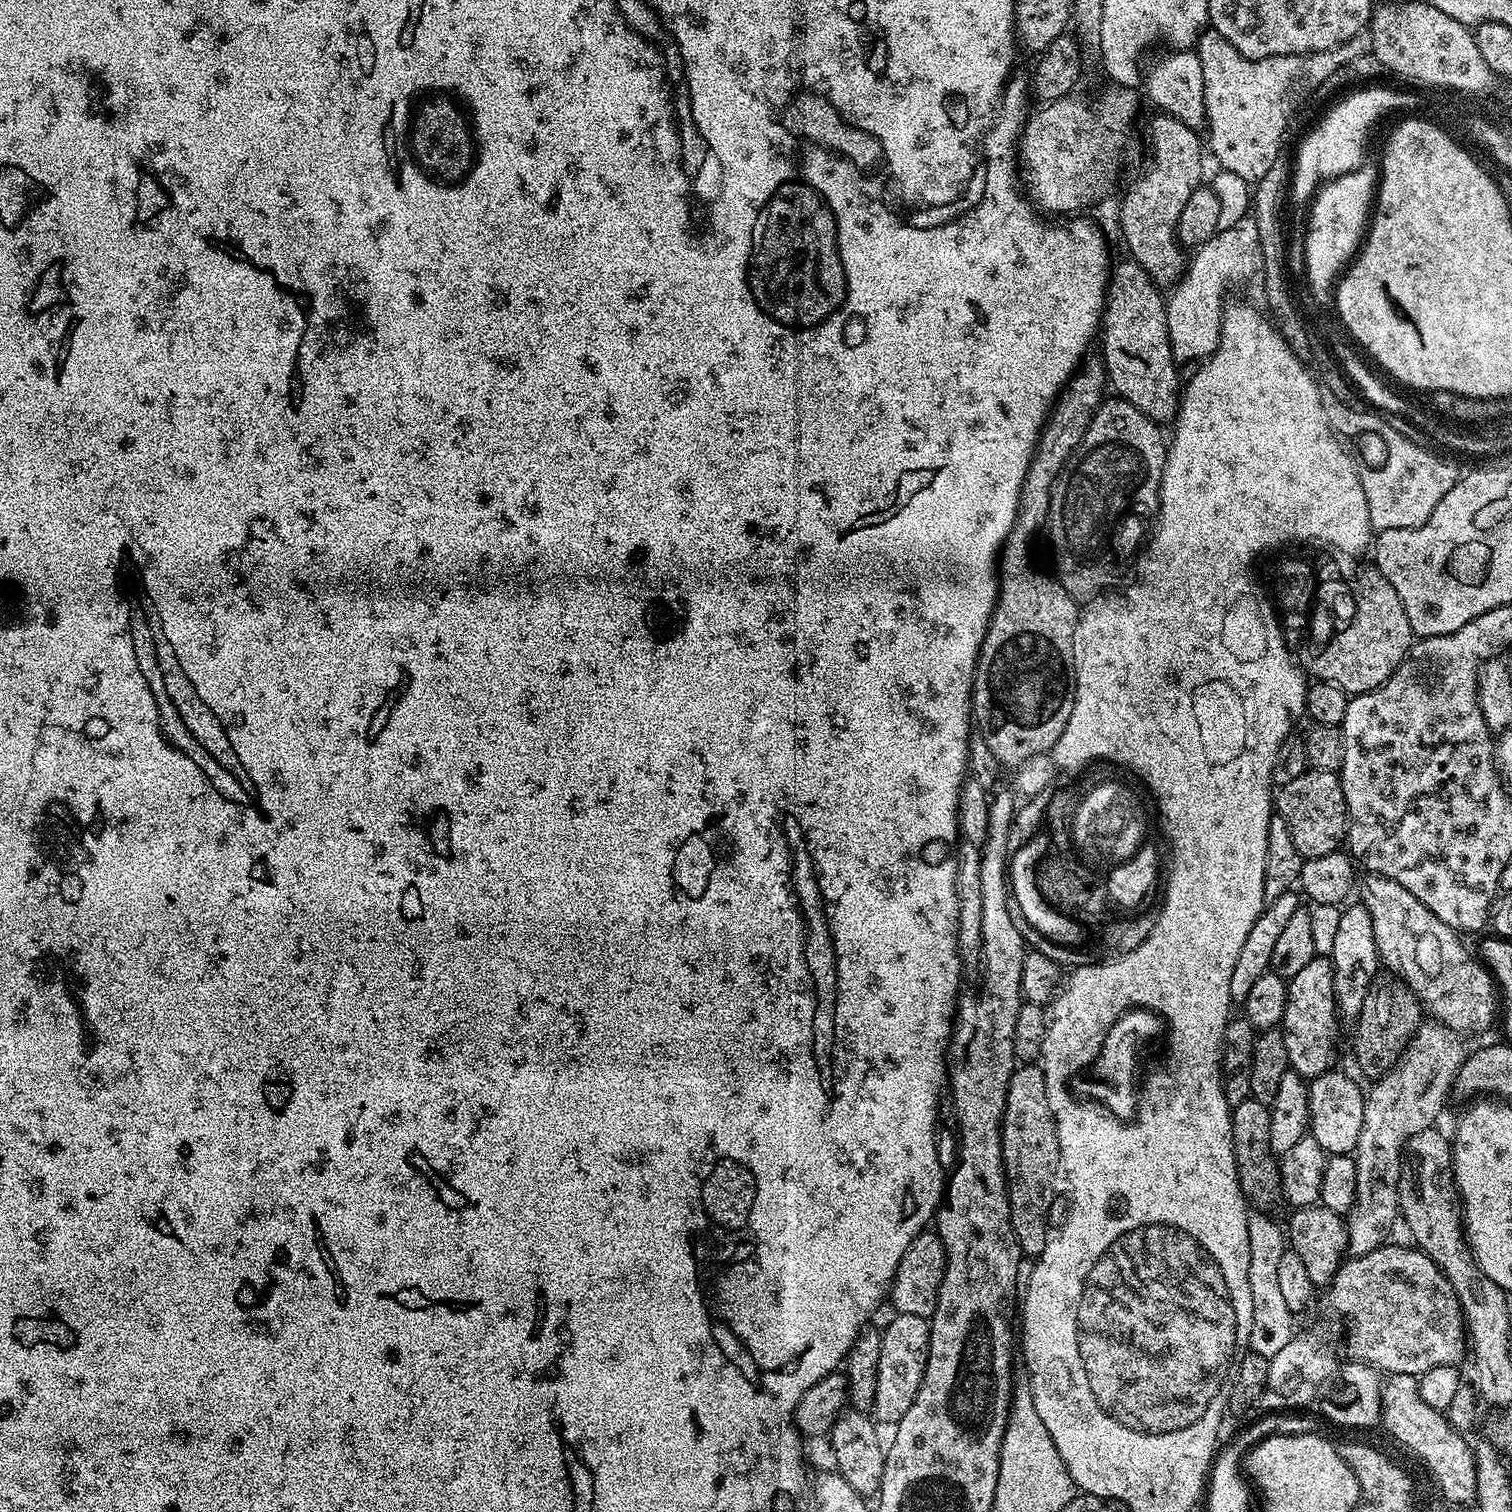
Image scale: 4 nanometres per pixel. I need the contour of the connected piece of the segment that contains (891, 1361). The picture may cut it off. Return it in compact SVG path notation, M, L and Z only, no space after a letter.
M905 1312L893 1317L880 1337L880 1355L876 1357L876 1393L871 1411L881 1425L888 1426L895 1426L902 1414L914 1406L918 1386L922 1386L930 1346L930 1324L925 1317Z

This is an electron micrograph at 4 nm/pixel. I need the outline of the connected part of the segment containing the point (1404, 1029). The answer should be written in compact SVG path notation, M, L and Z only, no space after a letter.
M1380 974L1372 981L1369 992L1366 994L1366 1000L1362 1003L1362 1010L1354 1021L1356 1033L1352 1036L1352 1052L1356 1055L1356 1064L1369 1076L1369 1081L1379 1080L1398 1063L1401 1054L1404 1053L1404 1047L1412 1041L1412 1036L1422 1023L1420 1012L1422 1014L1422 1005L1419 999L1404 984L1404 981L1395 975Z

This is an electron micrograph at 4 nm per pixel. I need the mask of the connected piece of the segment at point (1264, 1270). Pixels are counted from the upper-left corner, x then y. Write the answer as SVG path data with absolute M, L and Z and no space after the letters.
M1262 1210L1249 1211L1247 1229L1250 1239L1250 1292L1253 1295L1253 1321L1250 1330L1249 1349L1268 1359L1277 1356L1278 1350L1290 1342L1296 1334L1294 1313L1283 1299L1279 1286L1279 1263L1282 1254L1288 1251L1288 1243L1283 1227L1280 1227Z

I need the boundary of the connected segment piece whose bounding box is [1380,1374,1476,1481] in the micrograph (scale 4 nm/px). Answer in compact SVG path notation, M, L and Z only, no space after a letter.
M1391 1374L1383 1381L1383 1385L1380 1408L1386 1408L1386 1419L1382 1421L1382 1426L1390 1426L1387 1435L1393 1441L1402 1438L1399 1447L1412 1451L1425 1469L1436 1468L1435 1473L1434 1470L1426 1470L1433 1481L1448 1476L1444 1472L1438 1472L1438 1468L1476 1468L1473 1445L1468 1445L1462 1433L1450 1426L1445 1413L1434 1410L1434 1406L1430 1406L1430 1402L1426 1402L1426 1398L1418 1394L1417 1377L1410 1374Z

